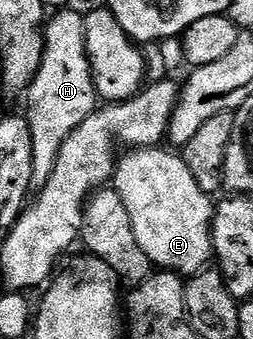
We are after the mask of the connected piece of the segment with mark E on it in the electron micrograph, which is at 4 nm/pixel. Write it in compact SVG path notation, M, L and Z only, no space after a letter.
M135 148L118 159L113 179L113 189L125 200L125 209L129 211L129 220L133 220L133 232L137 235L137 244L141 244L141 252L149 256L149 260L160 271L174 272L180 276L198 274L212 261L211 220L213 217L212 199L201 188L197 188L197 180L185 168L182 157L170 149Z

